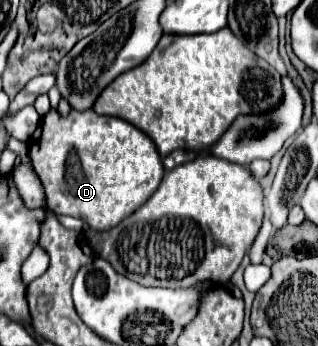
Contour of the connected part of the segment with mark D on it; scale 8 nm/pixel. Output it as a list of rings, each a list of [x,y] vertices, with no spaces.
[[[50,109],[28,141],[28,155],[46,189],[48,209],[78,217],[98,231],[108,231],[132,215],[158,189],[164,175],[162,159],[148,135],[120,117],[98,115],[92,109],[70,109],[66,117]]]

